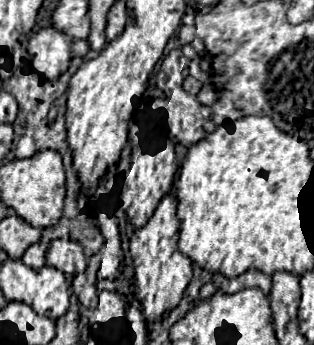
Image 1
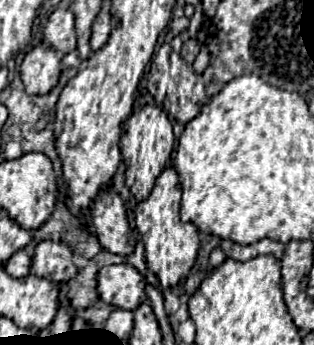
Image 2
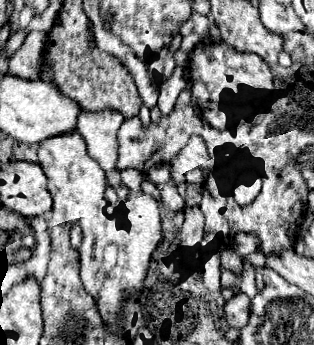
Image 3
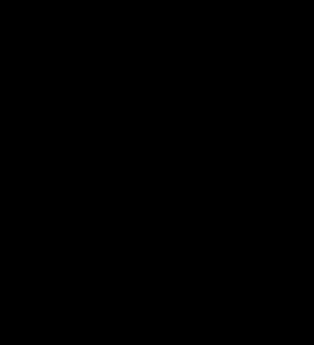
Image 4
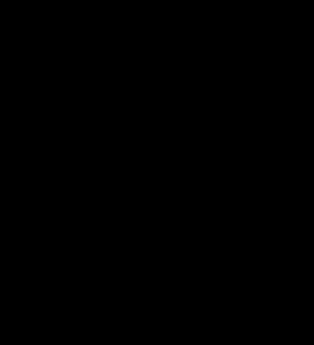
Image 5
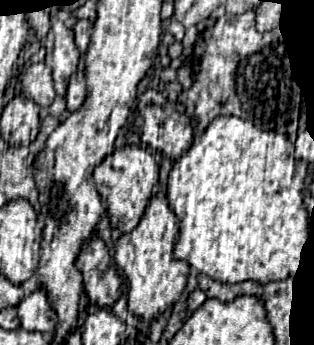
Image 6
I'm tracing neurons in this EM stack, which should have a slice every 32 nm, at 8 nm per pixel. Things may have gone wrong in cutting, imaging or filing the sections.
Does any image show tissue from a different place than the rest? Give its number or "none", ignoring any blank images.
3

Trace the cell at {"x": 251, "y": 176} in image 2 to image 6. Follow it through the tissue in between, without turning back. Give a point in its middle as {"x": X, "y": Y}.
{"x": 238, "y": 194}

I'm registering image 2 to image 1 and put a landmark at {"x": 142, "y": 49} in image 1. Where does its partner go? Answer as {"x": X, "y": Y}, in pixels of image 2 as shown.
{"x": 131, "y": 52}

